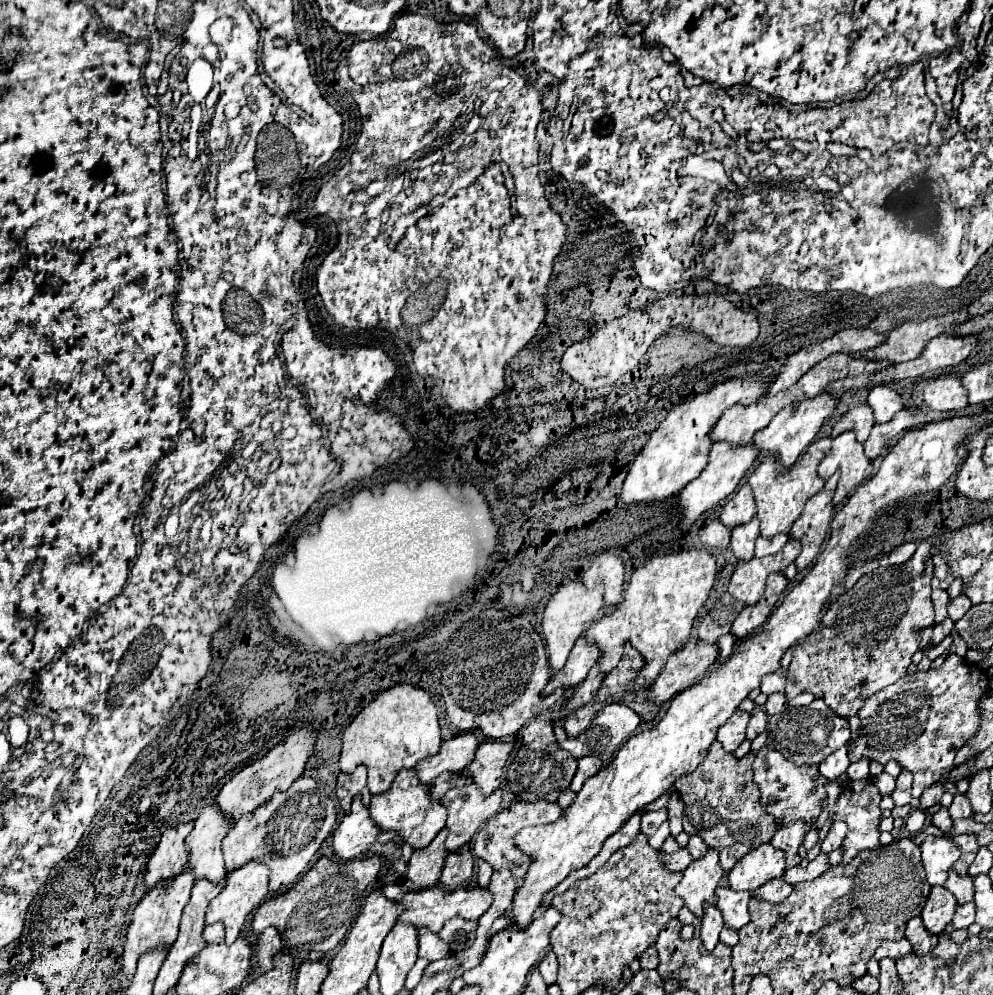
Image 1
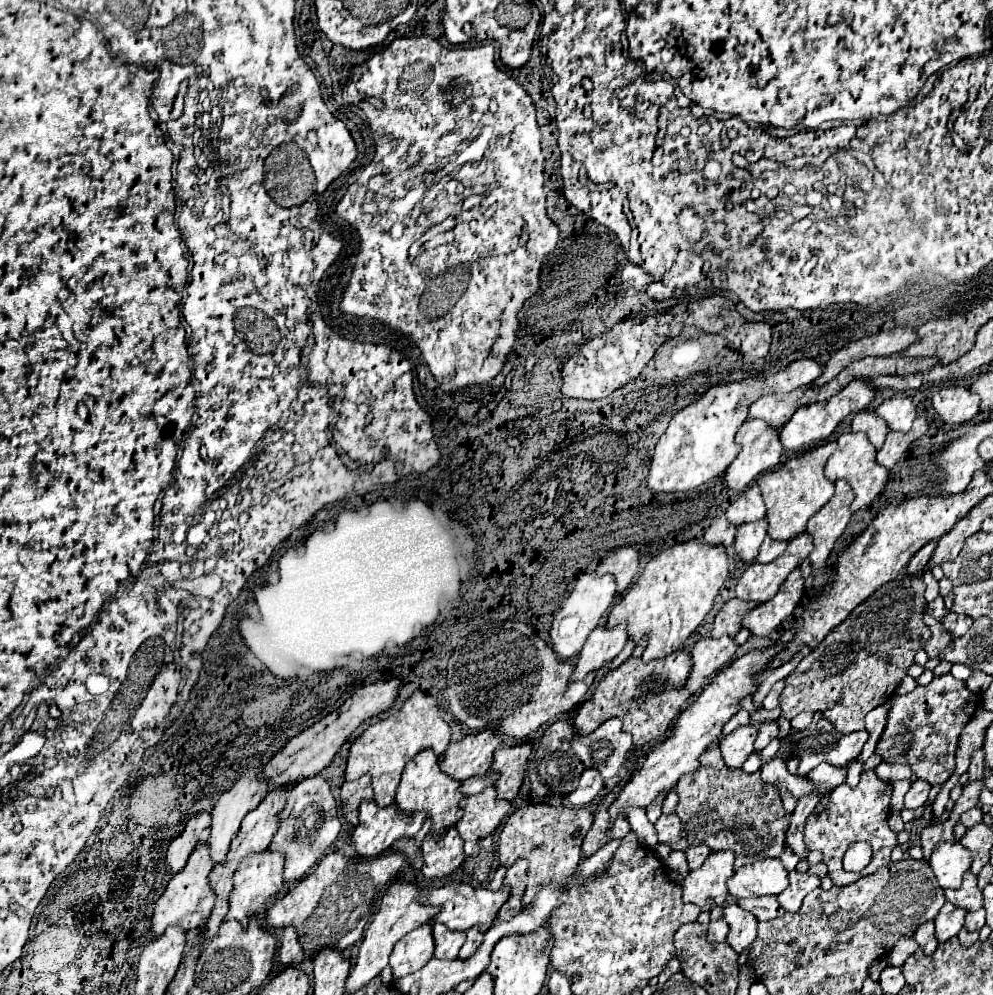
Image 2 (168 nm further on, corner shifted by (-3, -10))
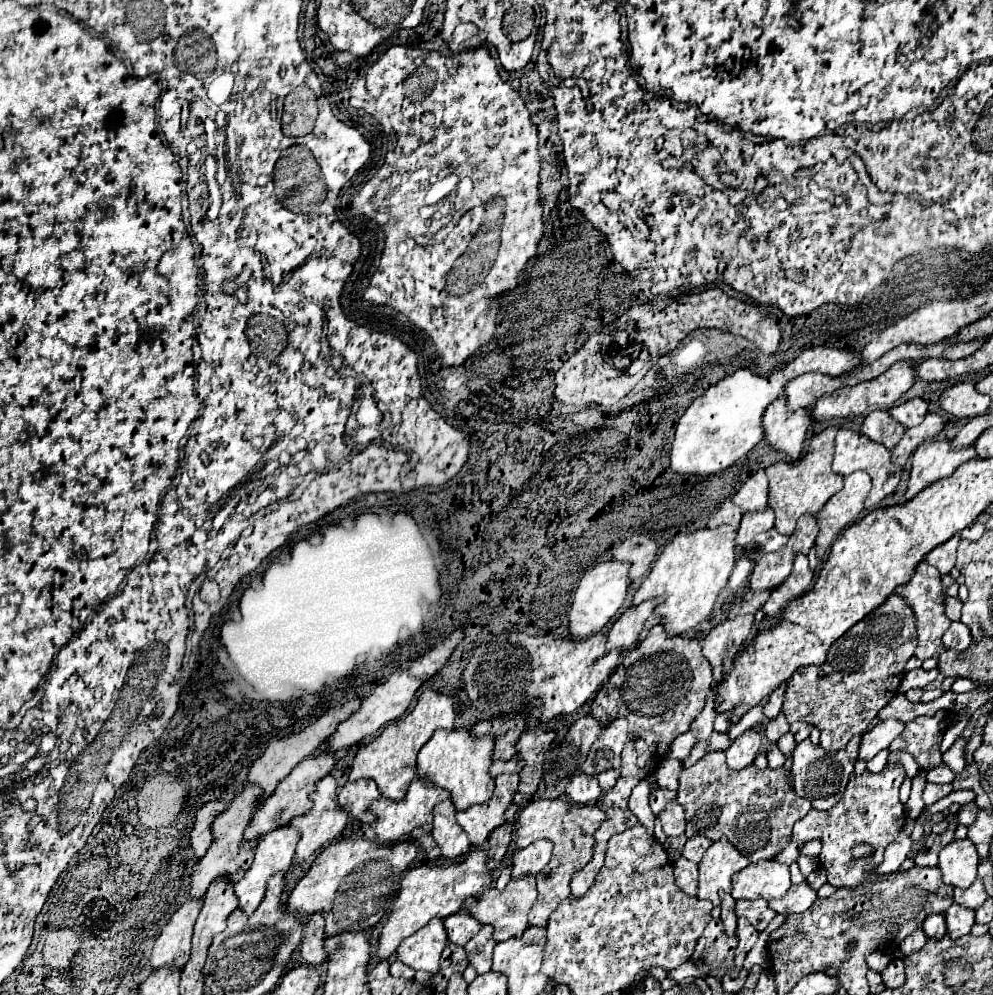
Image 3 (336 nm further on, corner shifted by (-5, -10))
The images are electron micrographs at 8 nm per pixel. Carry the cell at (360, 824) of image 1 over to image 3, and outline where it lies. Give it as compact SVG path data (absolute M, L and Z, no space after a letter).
M413 779L411 787L409 787L409 791L405 795L405 799L401 799L401 801L389 801L389 799L381 797L381 799L373 801L369 805L369 811L377 817L375 819L375 835L377 835L377 841L381 841L381 843L395 843L395 841L403 839L403 837L407 837L413 829L429 825L433 821L433 815L431 815L433 813L433 807L437 803L445 801L445 799L449 799L449 791Z

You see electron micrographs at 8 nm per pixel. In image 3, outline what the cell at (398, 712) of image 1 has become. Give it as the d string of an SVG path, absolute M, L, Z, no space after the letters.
M425 689L417 697L417 705L403 719L389 723L369 745L357 749L349 781L373 779L383 797L393 801L403 799L415 775L415 757L437 729L453 729L453 701L437 691Z

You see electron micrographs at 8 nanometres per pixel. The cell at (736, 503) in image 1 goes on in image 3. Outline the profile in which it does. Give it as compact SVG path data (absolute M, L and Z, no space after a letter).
M759 469L755 471L743 487L733 495L733 503L743 511L765 511L768 507L768 480L765 477L765 471Z

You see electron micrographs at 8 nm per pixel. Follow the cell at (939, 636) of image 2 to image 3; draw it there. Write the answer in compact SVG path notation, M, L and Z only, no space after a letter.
M921 561L915 569L915 575L909 583L899 585L895 589L897 595L901 595L915 611L915 619L917 619L917 635L919 635L919 645L915 649L915 657L929 659L929 657L939 657L941 651L945 651L945 645L941 641L943 633L947 631L947 627L951 625L951 621L945 615L945 595L941 593L941 575L937 573L937 569L933 569L931 565L927 565L925 561Z

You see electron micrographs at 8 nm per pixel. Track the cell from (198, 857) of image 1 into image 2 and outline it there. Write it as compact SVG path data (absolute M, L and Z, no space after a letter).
M259 769L241 777L227 793L223 793L213 809L213 827L209 837L211 857L221 863L229 851L233 835L239 831L243 817L255 809L269 793L267 775Z

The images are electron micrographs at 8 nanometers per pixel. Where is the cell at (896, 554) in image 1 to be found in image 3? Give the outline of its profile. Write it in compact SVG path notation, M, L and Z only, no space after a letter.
M953 535L953 539L937 545L931 555L925 557L925 561L933 567L937 567L937 571L941 571L941 575L949 573L955 565L955 551L957 551L957 543L959 543L961 535Z

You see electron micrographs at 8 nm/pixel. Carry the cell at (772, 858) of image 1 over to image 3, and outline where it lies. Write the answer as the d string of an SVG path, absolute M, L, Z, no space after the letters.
M759 861L747 865L741 873L733 877L733 891L735 899L777 899L787 893L791 887L789 867L777 861Z

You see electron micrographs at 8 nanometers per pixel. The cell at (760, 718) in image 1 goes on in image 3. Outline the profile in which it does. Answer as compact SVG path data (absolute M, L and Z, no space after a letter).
M779 713L775 719L771 719L765 727L765 737L769 739L769 743L775 743L781 735L785 735L789 731L789 723L785 721L785 715Z

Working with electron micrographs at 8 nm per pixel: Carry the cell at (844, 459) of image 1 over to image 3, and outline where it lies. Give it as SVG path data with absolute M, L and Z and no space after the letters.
M839 429L835 457L833 457L833 471L839 475L849 475L849 471L857 471L857 469L867 471L871 477L871 483L873 483L871 493L865 499L865 509L869 509L869 511L873 511L881 499L885 499L889 493L893 493L895 487L899 485L899 479L901 479L901 467L891 463L891 451L885 445L871 441L869 437L865 437L859 431Z

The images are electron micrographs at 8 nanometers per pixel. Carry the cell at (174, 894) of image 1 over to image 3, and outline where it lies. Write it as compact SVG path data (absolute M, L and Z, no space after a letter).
M247 787L241 795L237 795L233 799L233 803L213 821L213 843L209 847L209 851L205 853L205 857L199 859L193 875L191 875L191 889L189 889L189 897L191 899L203 899L205 897L205 891L207 887L215 881L215 879L221 879L221 877L227 877L227 881L231 885L235 885L243 875L245 875L245 869L251 865L251 859L253 859L253 849L257 845L255 843L249 843L249 845L241 845L243 843L243 829L249 825L253 813L255 813L255 807L257 807L257 797L259 797L259 789L257 787Z

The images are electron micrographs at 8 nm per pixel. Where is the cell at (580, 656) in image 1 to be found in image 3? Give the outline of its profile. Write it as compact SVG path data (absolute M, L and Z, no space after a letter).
M659 599L643 601L635 609L631 607L629 611L625 611L609 629L609 633L607 633L607 647L609 649L621 649L621 651L631 649L635 645L637 637L639 637L639 631L643 627L645 619L653 613L657 603L659 603Z

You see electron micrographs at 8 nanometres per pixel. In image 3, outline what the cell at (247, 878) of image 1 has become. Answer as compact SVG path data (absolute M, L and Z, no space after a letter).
M283 825L279 827L277 831L271 831L267 833L255 847L255 855L253 855L253 863L251 867L245 871L243 879L235 885L235 895L239 899L239 909L245 913L245 915L251 915L255 911L255 907L259 907L261 899L263 899L263 893L265 893L265 887L267 887L267 879L275 873L287 873L287 869L291 867L293 863L293 855L295 855L295 847L299 843L299 831L291 829L289 825Z

